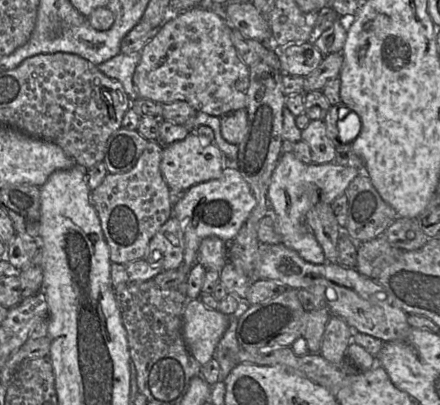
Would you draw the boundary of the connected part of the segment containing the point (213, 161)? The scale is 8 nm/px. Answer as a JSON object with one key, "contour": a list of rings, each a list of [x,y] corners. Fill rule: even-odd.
{"contour":[[[195,132],[182,140],[163,147],[160,171],[170,189],[188,190],[190,187],[222,175],[222,151],[214,142],[203,142]]]}

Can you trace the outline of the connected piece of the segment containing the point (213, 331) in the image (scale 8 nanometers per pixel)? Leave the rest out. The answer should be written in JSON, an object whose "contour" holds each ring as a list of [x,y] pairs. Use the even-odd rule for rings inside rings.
{"contour":[[[200,299],[188,300],[183,314],[182,337],[200,366],[214,358],[229,319],[229,316],[218,310],[208,309]]]}

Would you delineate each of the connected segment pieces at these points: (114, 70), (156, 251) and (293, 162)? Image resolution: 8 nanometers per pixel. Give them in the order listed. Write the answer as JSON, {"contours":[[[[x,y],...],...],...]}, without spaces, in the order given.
{"contours":[[[[140,52],[118,53],[97,68],[109,78],[119,81],[131,99],[139,98],[133,84],[133,74],[141,59]]],[[[171,216],[150,240],[144,259],[162,271],[172,270],[181,265],[184,250],[185,240],[180,222]]],[[[284,151],[272,173],[268,187],[268,198],[275,215],[274,229],[281,236],[281,243],[295,250],[307,262],[324,264],[326,259],[323,249],[306,223],[306,214],[318,202],[331,204],[345,192],[361,171],[363,170],[334,162],[306,164],[291,151]]]]}

